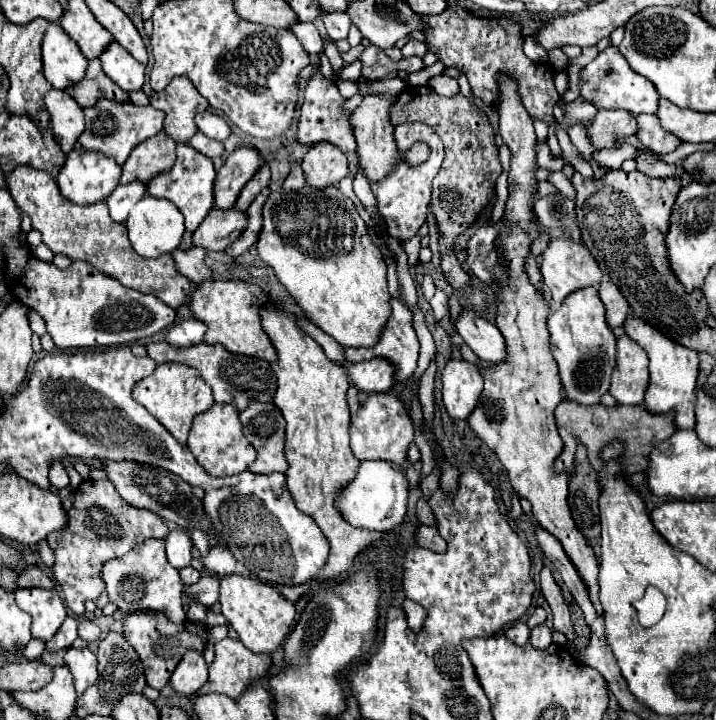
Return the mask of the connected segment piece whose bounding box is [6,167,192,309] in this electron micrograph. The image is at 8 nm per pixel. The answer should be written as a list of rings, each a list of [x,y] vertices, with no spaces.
[[[16,167],[14,173],[6,177],[6,183],[16,205],[26,211],[26,215],[32,219],[32,227],[42,233],[42,243],[46,243],[52,253],[62,253],[72,261],[86,261],[96,271],[118,279],[124,287],[156,295],[172,309],[184,305],[192,283],[176,269],[174,257],[160,255],[156,259],[146,259],[138,255],[130,247],[126,225],[110,219],[106,203],[86,207],[74,205],[60,195],[58,185],[50,173],[32,167]]]

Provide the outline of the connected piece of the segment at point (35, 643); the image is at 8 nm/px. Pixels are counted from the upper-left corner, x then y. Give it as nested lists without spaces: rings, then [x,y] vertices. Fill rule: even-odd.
[[[32,639],[28,645],[26,645],[26,649],[24,649],[24,657],[26,659],[40,659],[42,657],[42,653],[44,653],[44,641],[40,641],[40,639]]]

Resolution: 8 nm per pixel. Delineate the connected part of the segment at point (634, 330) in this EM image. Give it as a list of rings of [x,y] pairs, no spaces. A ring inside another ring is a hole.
[[[628,313],[624,321],[626,335],[636,341],[650,359],[650,383],[644,395],[644,409],[654,415],[664,415],[668,411],[674,413],[676,429],[694,429],[694,403],[696,403],[696,377],[698,377],[698,355],[692,349],[678,345],[676,341],[662,335],[650,323],[644,323],[642,317]]]

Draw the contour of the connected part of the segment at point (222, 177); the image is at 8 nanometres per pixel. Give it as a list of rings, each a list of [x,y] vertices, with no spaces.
[[[238,147],[218,169],[214,181],[214,209],[228,211],[234,207],[238,193],[264,163],[262,155],[250,147]]]

